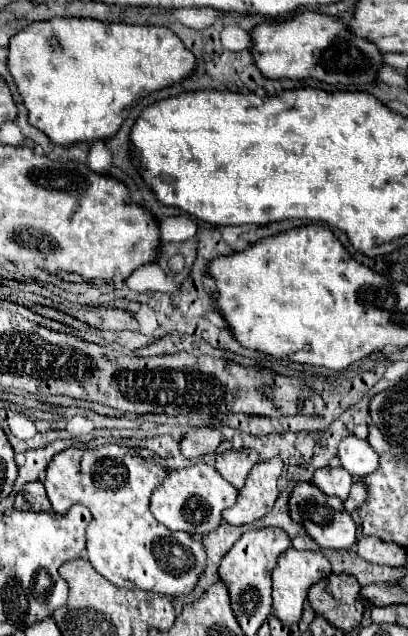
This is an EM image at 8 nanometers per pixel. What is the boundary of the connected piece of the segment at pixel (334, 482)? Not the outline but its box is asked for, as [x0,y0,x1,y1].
[314,468,354,502]

